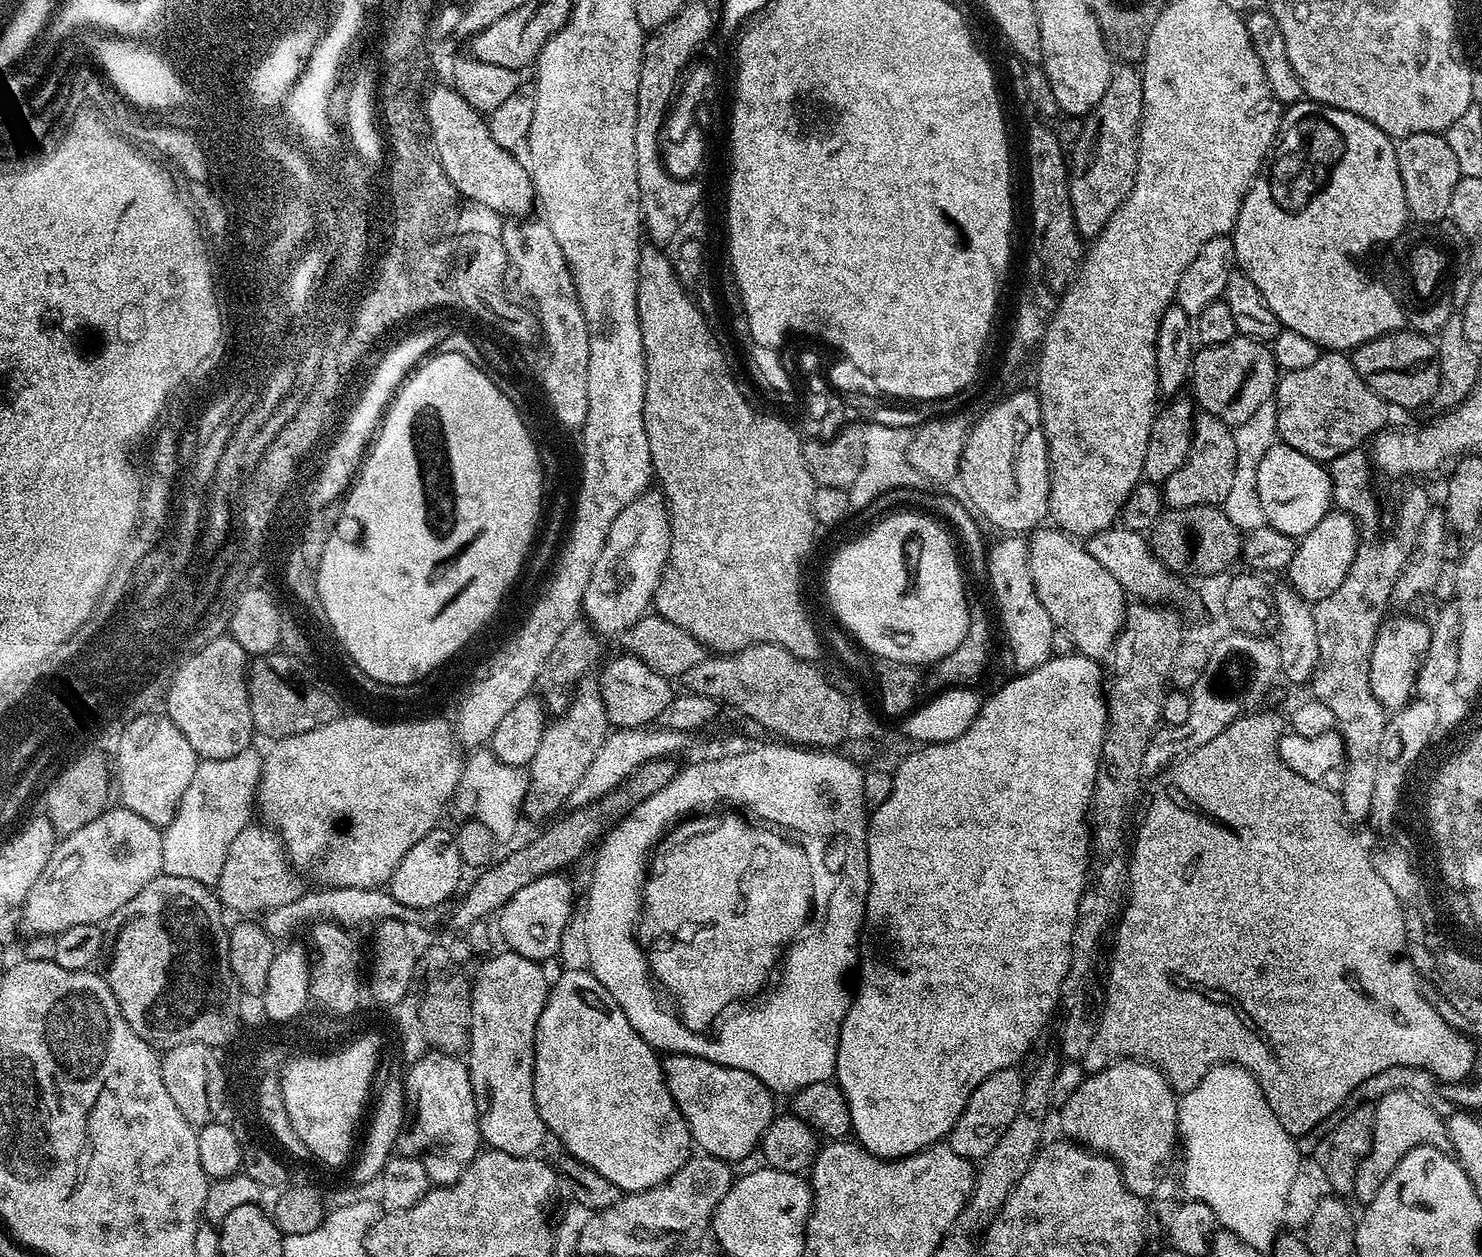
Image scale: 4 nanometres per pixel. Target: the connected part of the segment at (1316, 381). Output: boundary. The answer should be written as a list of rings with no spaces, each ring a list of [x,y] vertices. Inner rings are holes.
[[[1340,350],[1325,351],[1318,362],[1303,370],[1284,372],[1276,381],[1274,401],[1279,439],[1321,462],[1330,462],[1338,454],[1346,454],[1346,450],[1361,447],[1367,436],[1375,437],[1390,411],[1384,399],[1362,382],[1351,359]]]

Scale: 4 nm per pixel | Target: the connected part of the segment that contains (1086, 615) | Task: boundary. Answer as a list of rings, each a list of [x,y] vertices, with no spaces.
[[[1044,526],[1033,531],[1027,541],[1028,565],[1030,566],[1030,578],[1034,582],[1034,590],[1042,606],[1046,606],[1046,614],[1050,614],[1053,625],[1066,630],[1066,634],[1070,634],[1072,647],[1079,655],[1093,658],[1107,657],[1112,650],[1116,635],[1124,626],[1126,611],[1124,587],[1118,582],[1118,578],[1114,578],[1114,574],[1110,574],[1110,570],[1106,570],[1106,566],[1102,566],[1102,562],[1090,558],[1087,547],[1078,543],[1069,533],[1057,530],[1055,527],[1052,527],[1053,529],[1048,527]]]

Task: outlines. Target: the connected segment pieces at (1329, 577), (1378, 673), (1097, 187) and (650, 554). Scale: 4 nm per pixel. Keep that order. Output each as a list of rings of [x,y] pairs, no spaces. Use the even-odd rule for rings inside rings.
[[[1339,510],[1329,511],[1328,515],[1322,518],[1322,522],[1318,522],[1318,526],[1314,526],[1314,530],[1310,530],[1306,535],[1299,537],[1292,560],[1286,569],[1286,577],[1288,576],[1289,580],[1287,583],[1292,591],[1297,592],[1302,599],[1309,602],[1330,598],[1330,594],[1334,594],[1334,590],[1338,590],[1338,586],[1342,586],[1342,578],[1346,578],[1346,574],[1354,562],[1356,547],[1359,546],[1361,539],[1357,521],[1353,517]]]
[[[1392,616],[1381,623],[1370,654],[1370,690],[1385,710],[1399,710],[1417,691],[1420,668],[1428,656],[1432,625],[1416,616]]]
[[[1120,66],[1113,71],[1110,86],[1102,94],[1102,102],[1094,106],[1084,120],[1082,138],[1078,138],[1070,156],[1068,193],[1072,203],[1072,219],[1084,238],[1095,238],[1106,221],[1115,214],[1132,193],[1138,154],[1140,153],[1140,115],[1142,114],[1141,73],[1132,66]]]
[[[645,490],[614,518],[606,546],[594,562],[584,595],[583,615],[601,637],[623,637],[653,607],[660,575],[668,561],[672,518],[663,491]]]

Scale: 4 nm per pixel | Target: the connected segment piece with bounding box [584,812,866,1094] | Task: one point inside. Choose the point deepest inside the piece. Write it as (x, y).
(789, 1043)

